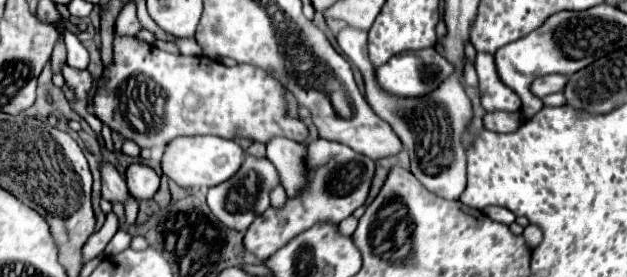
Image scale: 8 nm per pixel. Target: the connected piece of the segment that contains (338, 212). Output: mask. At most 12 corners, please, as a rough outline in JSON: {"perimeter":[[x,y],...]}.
{"perimeter":[[308,143],[306,197],[270,207],[244,235],[262,261],[318,221],[364,205],[370,157]]}

